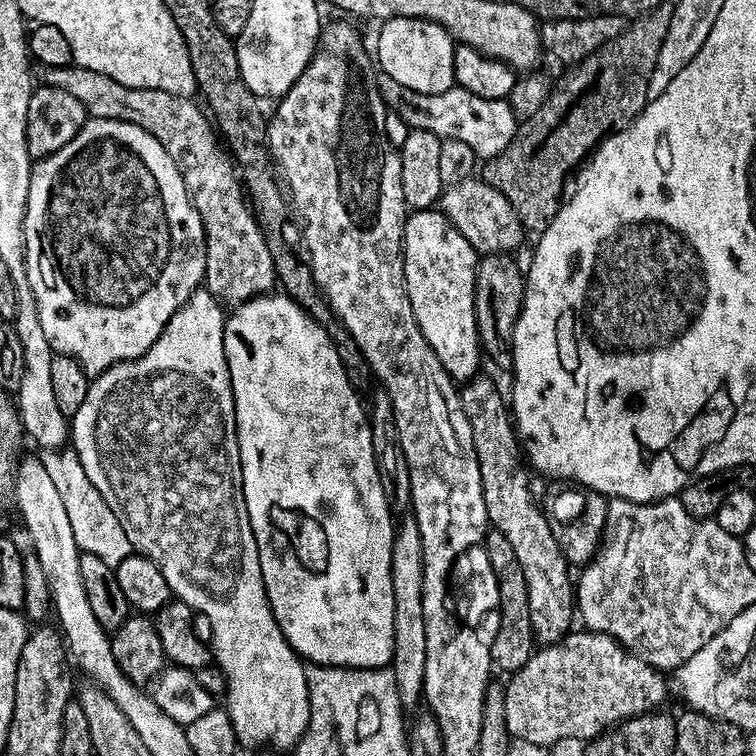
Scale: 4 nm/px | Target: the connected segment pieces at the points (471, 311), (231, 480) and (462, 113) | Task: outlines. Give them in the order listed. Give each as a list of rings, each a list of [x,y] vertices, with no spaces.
[[[416,210],[411,213],[404,221],[404,285],[408,291],[410,298],[410,306],[416,315],[418,326],[422,330],[422,334],[426,338],[426,342],[430,342],[430,346],[434,350],[434,354],[438,354],[438,362],[442,362],[442,366],[448,371],[448,375],[456,382],[467,382],[481,371],[480,356],[482,360],[482,345],[480,337],[476,332],[476,267],[478,265],[478,253],[472,248],[470,242],[459,233],[458,229],[453,226],[451,221],[440,210]]]
[[[197,290],[186,304],[170,318],[164,332],[156,339],[154,346],[146,350],[137,360],[124,360],[111,366],[95,377],[88,385],[88,393],[78,406],[78,414],[70,418],[70,444],[80,455],[82,470],[86,470],[86,478],[102,494],[102,498],[119,516],[126,534],[130,538],[133,549],[143,554],[155,564],[160,565],[162,574],[168,583],[169,593],[183,604],[189,604],[193,613],[208,619],[212,627],[210,647],[214,664],[219,667],[228,680],[226,693],[226,710],[230,714],[230,722],[234,722],[234,734],[241,745],[249,744],[256,748],[259,744],[273,744],[276,748],[295,749],[303,738],[310,722],[310,694],[308,693],[308,673],[301,657],[288,645],[288,639],[282,634],[278,622],[272,613],[270,602],[266,598],[266,590],[262,582],[262,566],[258,562],[258,546],[250,526],[250,518],[246,510],[246,498],[242,486],[242,470],[240,469],[240,447],[236,437],[236,403],[232,393],[232,379],[228,369],[228,359],[224,353],[224,321],[226,312],[218,303],[217,297],[207,290]]]
[[[381,75],[378,80],[380,96],[389,112],[398,114],[409,129],[430,130],[441,140],[458,138],[469,146],[474,146],[477,157],[489,158],[506,150],[518,127],[515,110],[507,100],[491,100],[478,98],[478,94],[470,94],[470,90],[462,90],[453,86],[442,94],[422,94],[418,90],[410,90],[402,86],[402,82],[394,82],[394,78]]]

